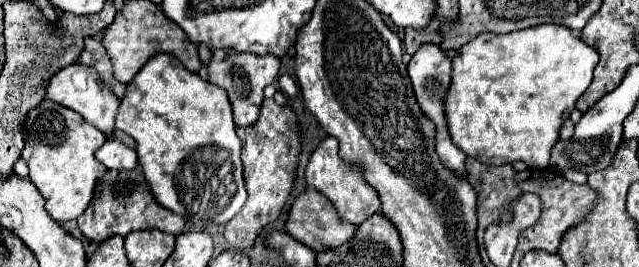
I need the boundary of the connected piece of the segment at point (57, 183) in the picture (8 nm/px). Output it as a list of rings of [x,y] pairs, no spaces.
[[[45,100],[37,108],[29,110],[23,120],[25,148],[21,158],[29,166],[29,180],[37,186],[45,198],[45,210],[55,222],[69,222],[79,218],[93,200],[95,184],[107,170],[95,160],[95,150],[107,142],[107,136],[85,122],[81,114],[65,108],[57,102]]]

